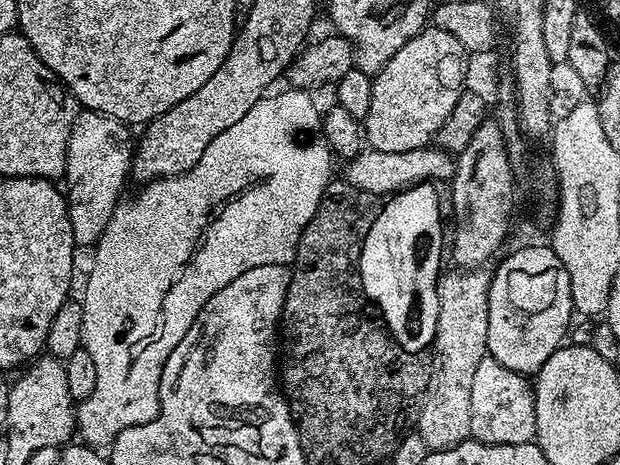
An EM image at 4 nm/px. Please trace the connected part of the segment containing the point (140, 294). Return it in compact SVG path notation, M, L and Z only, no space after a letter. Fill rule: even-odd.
M291 86L285 89L285 92L280 92L277 96L265 94L261 100L254 102L254 107L241 120L234 122L234 126L228 127L227 130L222 130L222 134L218 134L218 138L214 138L214 142L206 146L202 158L198 158L198 162L189 172L184 172L180 176L165 176L163 180L147 181L141 187L144 189L137 196L132 196L129 200L128 197L121 199L116 205L106 230L100 236L98 243L94 245L96 261L93 262L92 269L88 272L88 281L84 284L84 296L82 295L84 306L82 346L86 354L90 354L90 359L94 361L94 367L98 370L98 383L94 385L94 394L90 394L90 398L79 401L76 410L78 436L83 443L89 446L111 445L116 435L124 428L150 422L160 413L160 379L166 358L170 358L174 346L178 346L178 342L186 338L186 330L190 330L202 306L206 306L206 302L210 302L210 298L214 298L214 294L218 294L222 286L234 282L238 274L246 274L246 270L254 270L254 266L291 265L295 261L300 236L310 222L310 218L314 218L324 192L333 179L334 153L324 137L322 112L321 109L316 109L316 104L312 101L313 93Z

